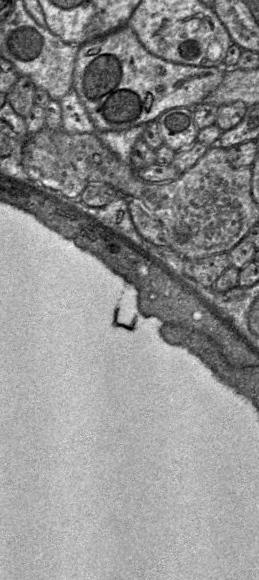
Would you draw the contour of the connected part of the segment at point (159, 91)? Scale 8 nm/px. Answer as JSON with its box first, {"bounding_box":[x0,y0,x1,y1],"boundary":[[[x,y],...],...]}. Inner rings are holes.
{"bounding_box":[73,26,225,131],"boundary":[[[124,26],[124,28],[117,33],[107,34],[103,37],[90,40],[79,47],[73,74],[73,89],[77,92],[80,100],[84,104],[89,114],[89,117],[91,118],[93,124],[98,130],[122,131],[138,126],[142,123],[156,121],[164,112],[170,109],[178,107],[194,108],[195,106],[203,103],[204,98],[221,84],[224,77],[224,72],[225,69],[223,67],[200,67],[183,65],[173,63],[163,58],[157,57],[145,49],[145,47],[142,45],[137,34],[134,32],[133,29],[131,29],[128,26]]]}

